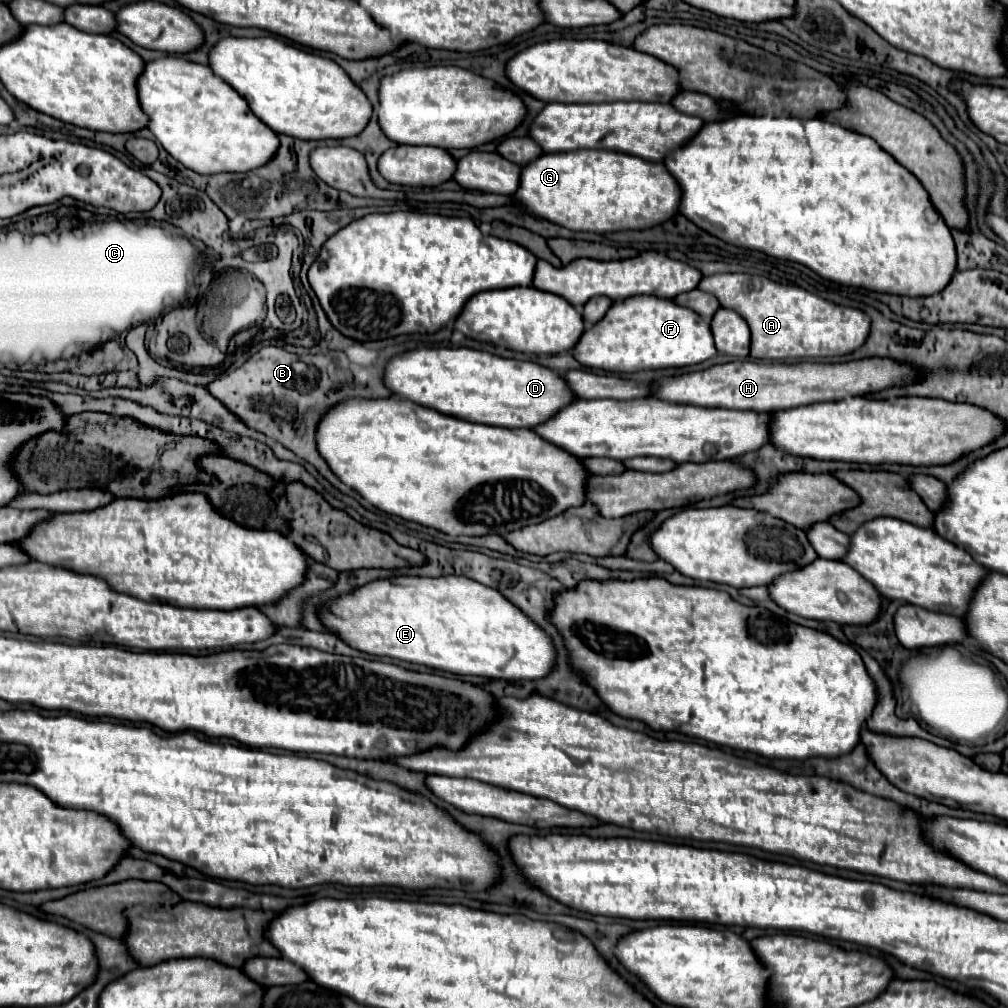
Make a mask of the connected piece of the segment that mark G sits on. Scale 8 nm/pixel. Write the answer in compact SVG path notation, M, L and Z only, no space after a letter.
M571 150L541 154L521 168L521 180L515 196L537 216L575 232L643 230L669 220L677 212L677 182L665 174L665 166L661 166L661 162L649 162L641 160L639 156L613 150Z

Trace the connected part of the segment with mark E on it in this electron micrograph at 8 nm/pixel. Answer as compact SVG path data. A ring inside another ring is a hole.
M395 576L375 580L323 610L323 622L349 646L451 674L541 680L555 668L553 638L521 608L469 578Z

